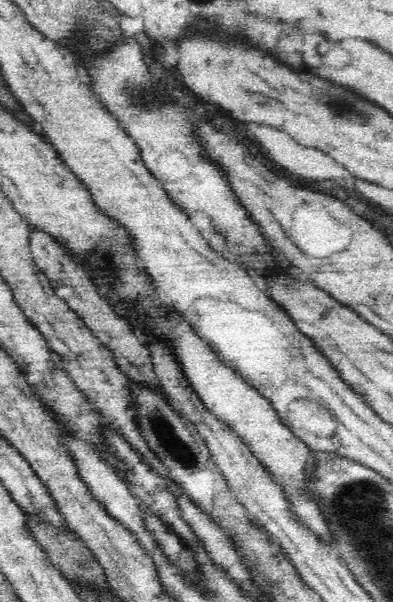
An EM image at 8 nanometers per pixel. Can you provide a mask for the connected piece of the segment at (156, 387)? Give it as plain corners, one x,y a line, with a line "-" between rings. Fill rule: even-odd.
32,228
29,243
33,261
48,277
54,292
82,319
84,325
92,331
92,335
113,354
118,369
132,383
142,385
150,392
159,394
159,396
168,401
168,395
162,389
161,381
156,375
151,350
130,328
127,320
116,312
112,302
103,298
102,294
98,292
98,287
96,287
90,275
80,266
77,266
77,263
73,262
72,258
69,258
65,249
49,234

